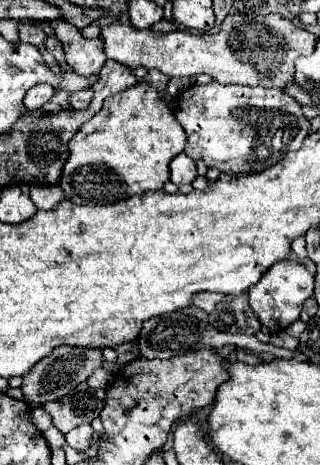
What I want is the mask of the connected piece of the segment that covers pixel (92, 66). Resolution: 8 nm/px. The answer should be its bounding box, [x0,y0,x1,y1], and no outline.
[49,19,107,77]

